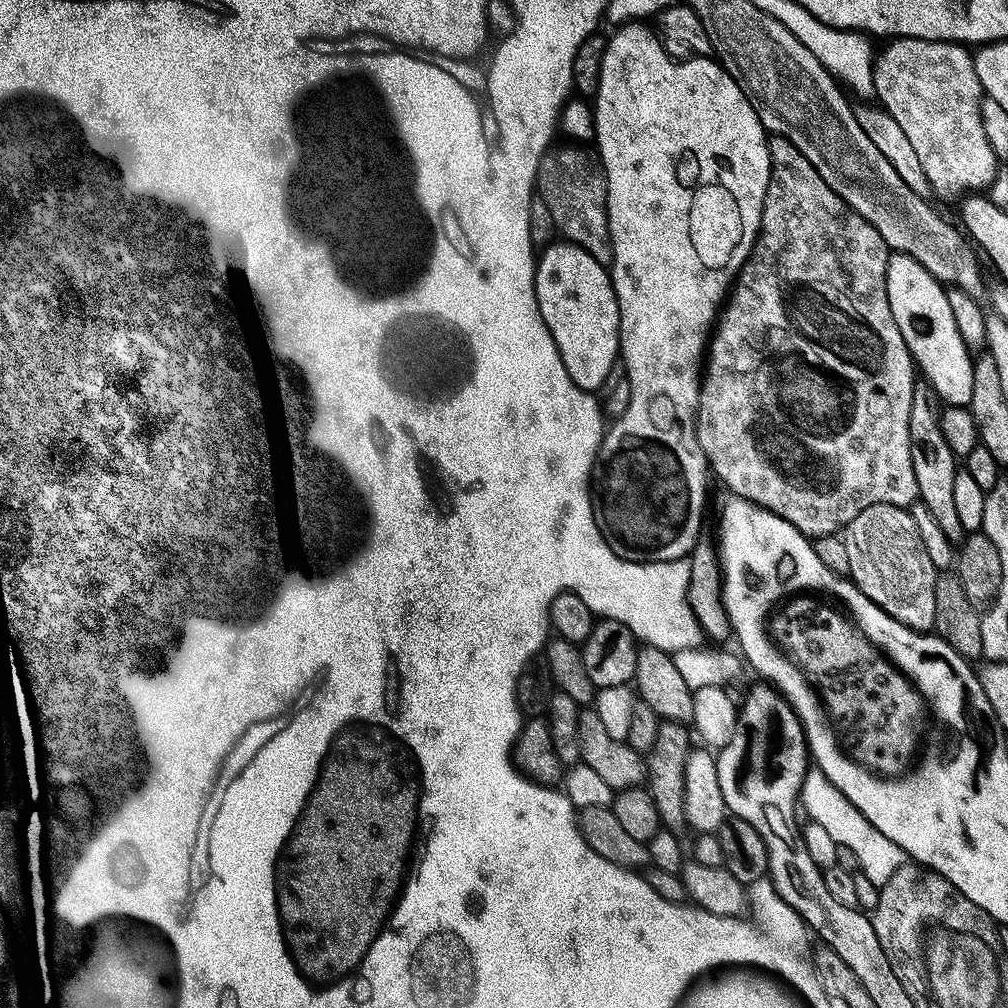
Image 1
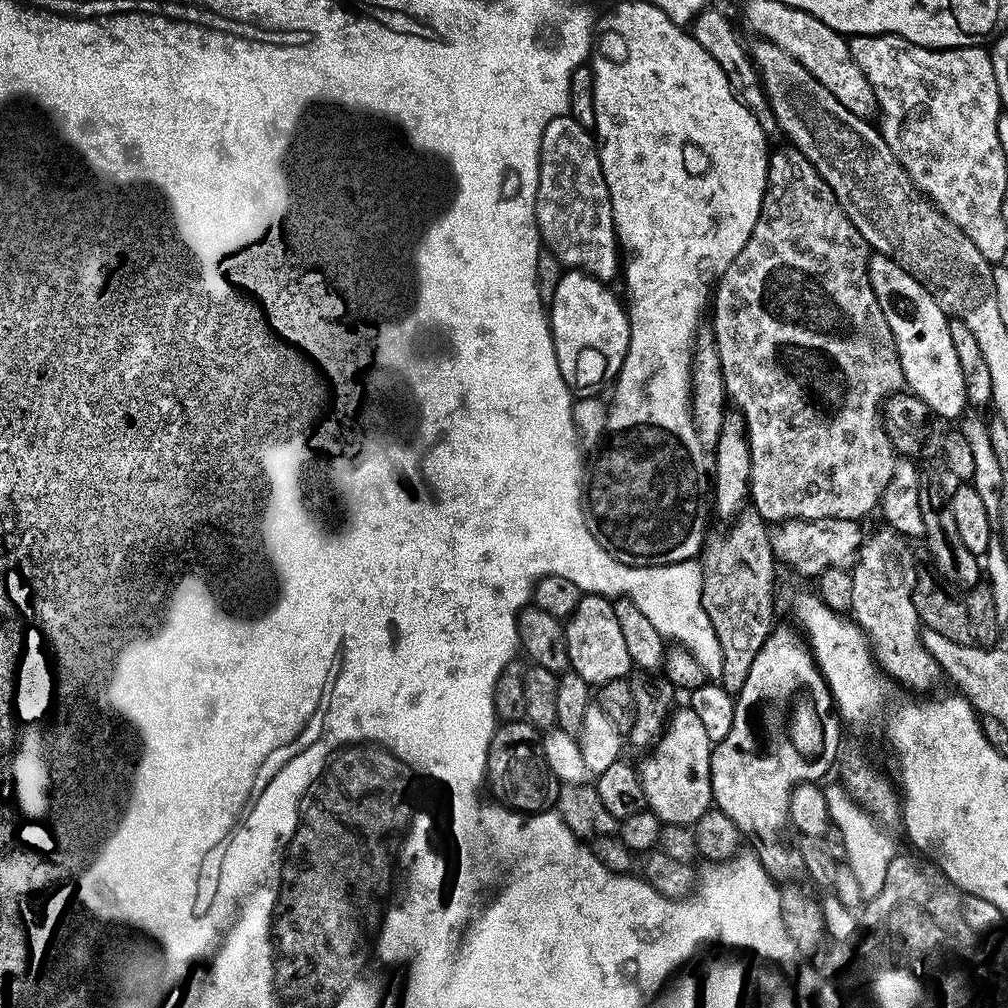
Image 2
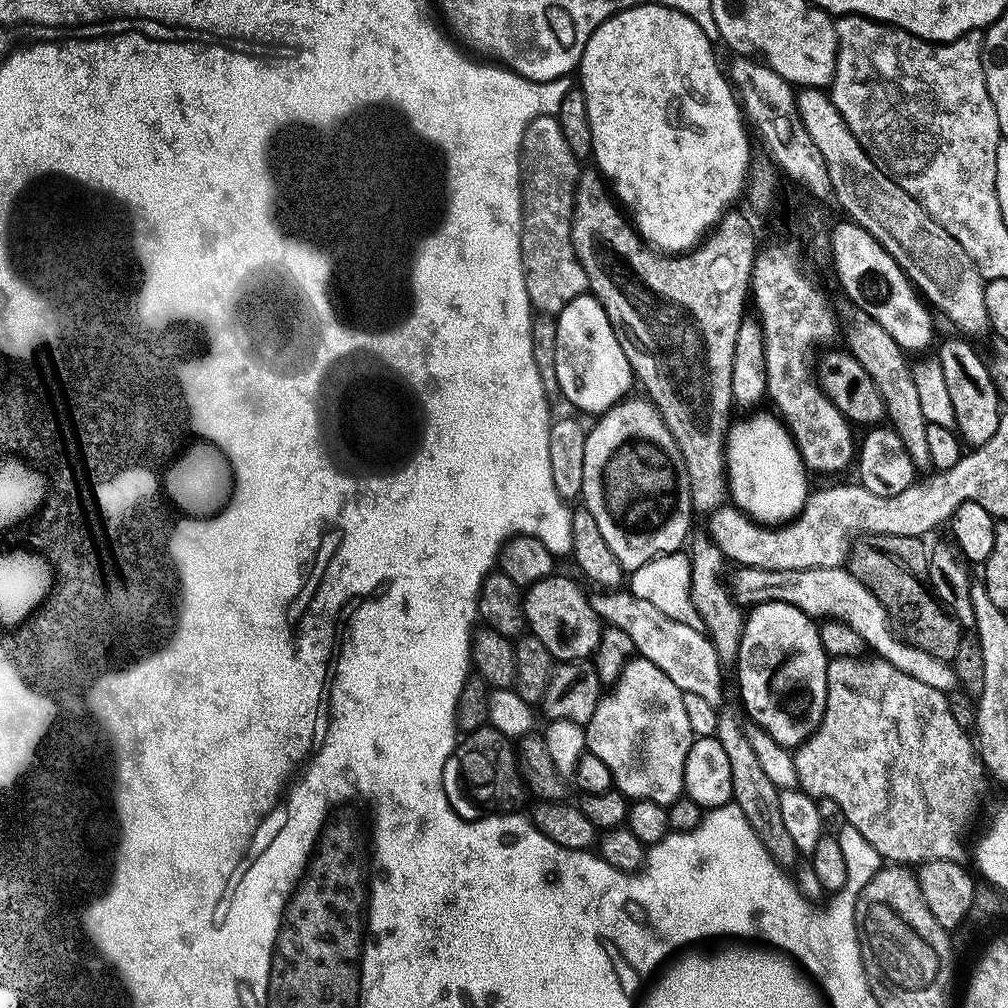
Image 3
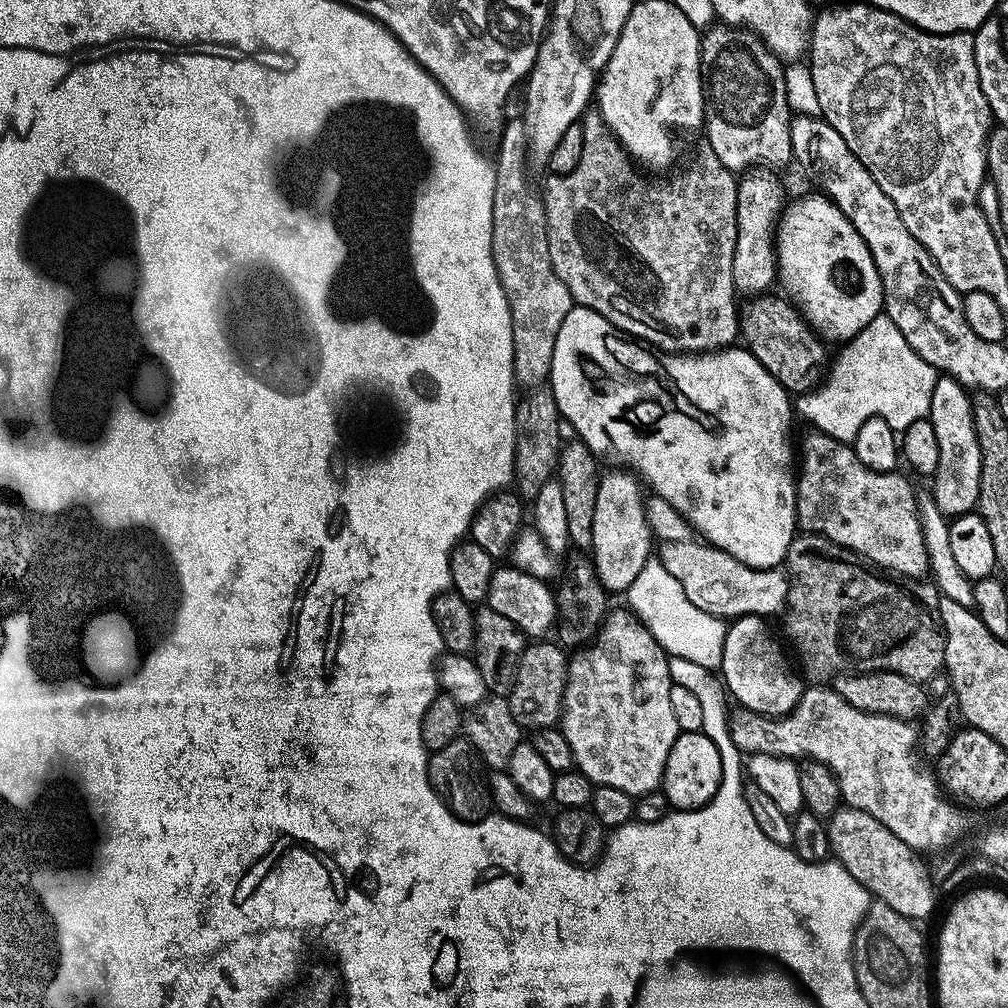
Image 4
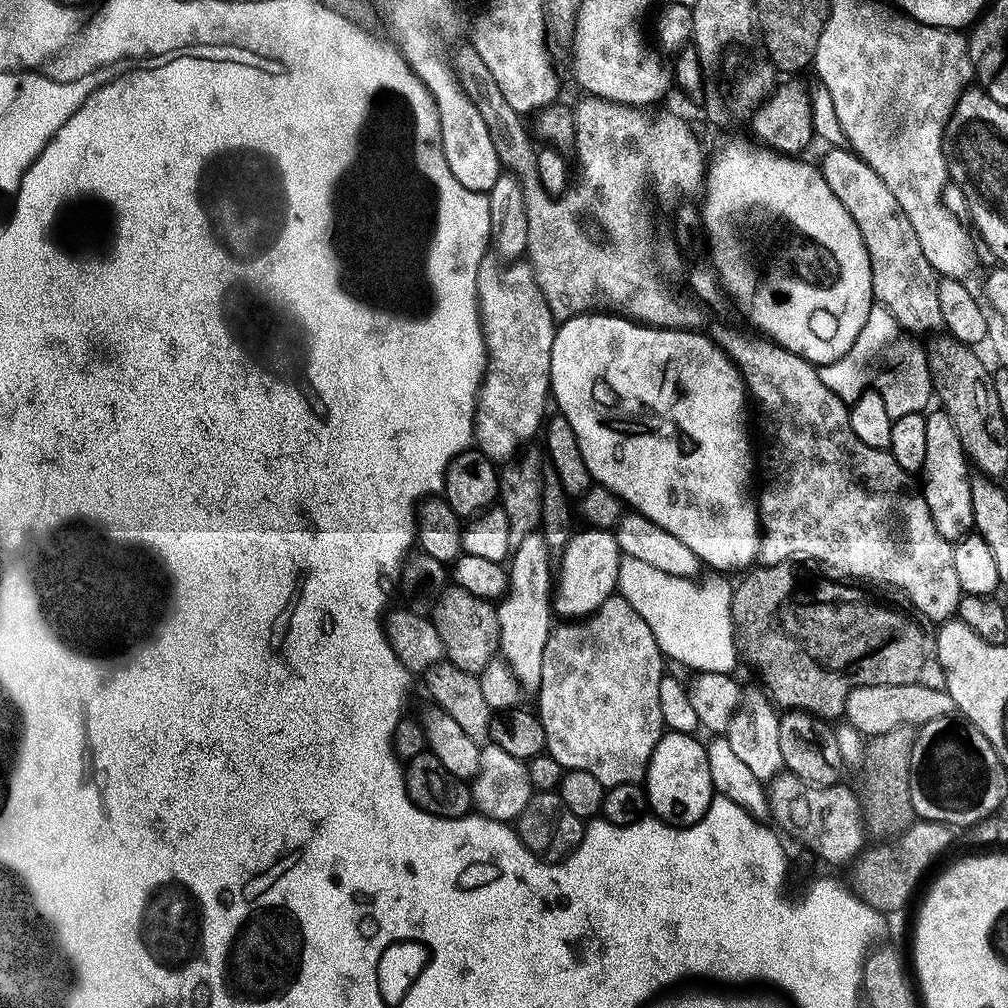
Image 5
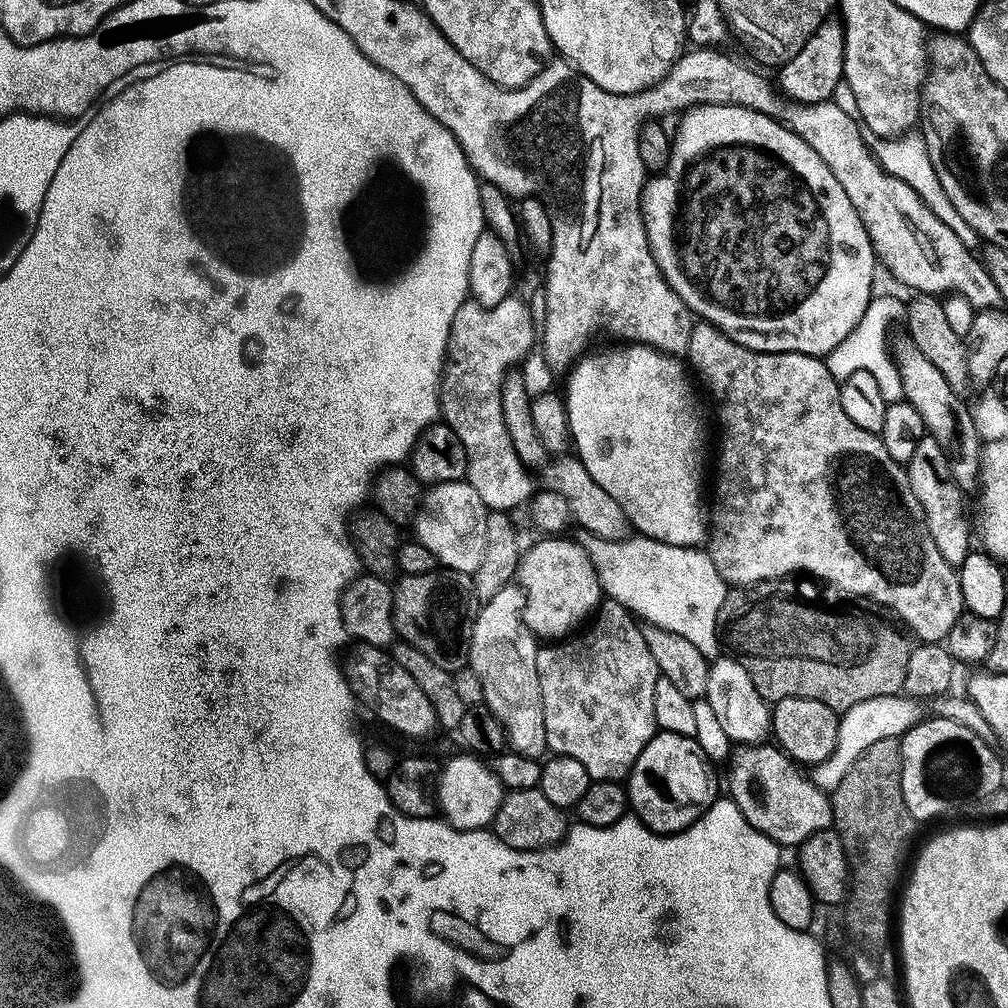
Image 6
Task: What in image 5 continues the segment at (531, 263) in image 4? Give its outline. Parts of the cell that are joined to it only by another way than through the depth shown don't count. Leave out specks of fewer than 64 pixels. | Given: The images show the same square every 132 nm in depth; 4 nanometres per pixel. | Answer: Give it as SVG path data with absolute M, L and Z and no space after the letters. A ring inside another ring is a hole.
M491 262L481 267L476 279L476 298L480 309L480 326L484 329L484 351L486 367L484 379L480 381L478 400L483 404L504 404L497 412L491 412L483 406L474 412L474 444L493 462L504 462L515 457L516 436L512 433L512 424L524 424L536 416L536 408L540 408L550 396L552 379L550 378L550 350L554 335L552 311L532 274L532 265L527 262Z

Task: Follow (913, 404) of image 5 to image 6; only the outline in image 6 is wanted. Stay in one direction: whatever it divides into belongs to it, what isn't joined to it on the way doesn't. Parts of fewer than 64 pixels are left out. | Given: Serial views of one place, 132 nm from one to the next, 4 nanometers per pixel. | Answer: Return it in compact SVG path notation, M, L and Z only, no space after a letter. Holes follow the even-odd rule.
M873 295L869 300L858 326L854 326L851 334L834 350L828 353L826 363L830 374L838 382L843 382L854 374L854 370L866 370L866 374L874 374L874 379L878 381L878 390L882 390L882 398L889 402L895 402L903 397L902 378L896 369L896 362L893 353L890 351L890 340L888 344L888 327L892 320L899 321L903 317L906 304L896 296Z

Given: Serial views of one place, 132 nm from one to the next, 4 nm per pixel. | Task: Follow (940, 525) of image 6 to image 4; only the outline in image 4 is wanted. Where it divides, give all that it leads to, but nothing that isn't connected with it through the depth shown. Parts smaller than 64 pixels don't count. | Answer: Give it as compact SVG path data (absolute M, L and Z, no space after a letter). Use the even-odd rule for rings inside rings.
M947 374L937 375L927 414L927 419L931 420L938 434L938 470L931 481L933 484L930 495L946 518L973 511L980 503L982 458L972 413L974 400L971 395L968 397L968 392L969 389L955 377Z

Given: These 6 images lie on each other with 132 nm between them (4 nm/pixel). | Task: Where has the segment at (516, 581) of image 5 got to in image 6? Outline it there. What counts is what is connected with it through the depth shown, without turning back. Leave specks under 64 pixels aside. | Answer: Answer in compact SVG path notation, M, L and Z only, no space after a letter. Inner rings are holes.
M519 583L505 584L494 597L479 605L472 621L467 667L480 679L483 707L504 727L507 747L526 758L540 760L549 746L534 671L537 647L537 637L524 621L524 590Z

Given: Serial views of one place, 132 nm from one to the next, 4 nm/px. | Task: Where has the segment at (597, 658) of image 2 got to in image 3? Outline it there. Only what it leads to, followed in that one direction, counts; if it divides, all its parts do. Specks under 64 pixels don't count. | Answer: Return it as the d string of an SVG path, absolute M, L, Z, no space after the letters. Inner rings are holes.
M547 576L530 585L523 598L527 631L550 650L553 661L584 662L593 655L599 646L602 621L592 608L589 593L584 593L570 577Z

